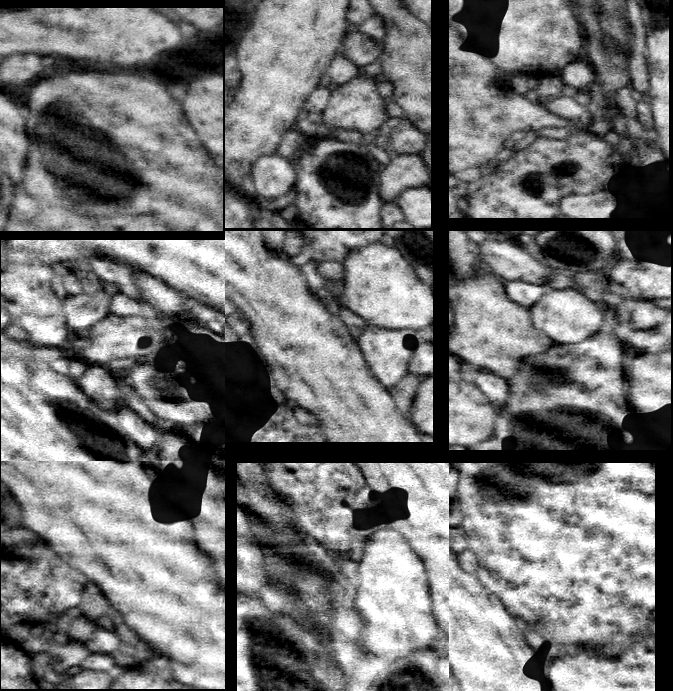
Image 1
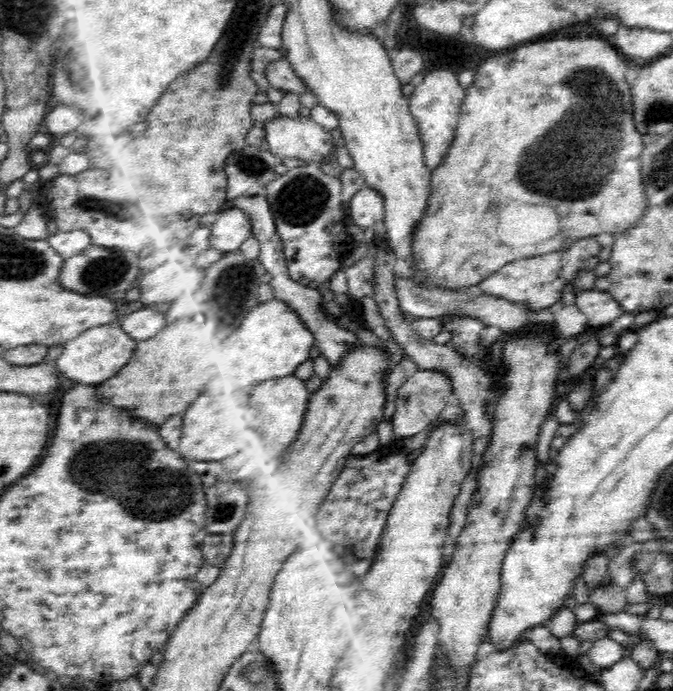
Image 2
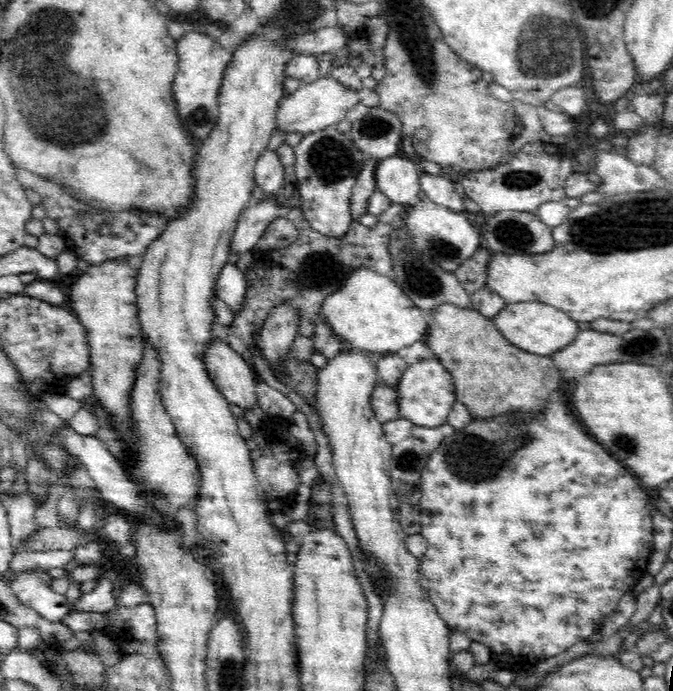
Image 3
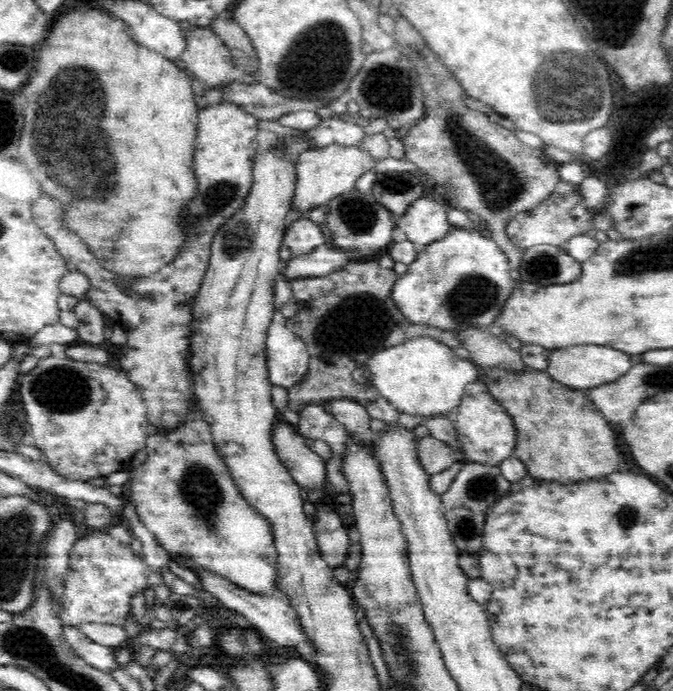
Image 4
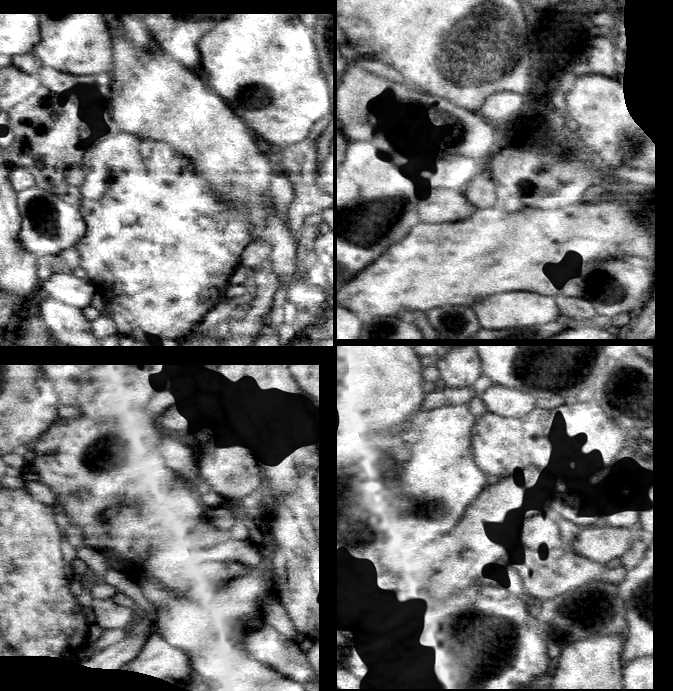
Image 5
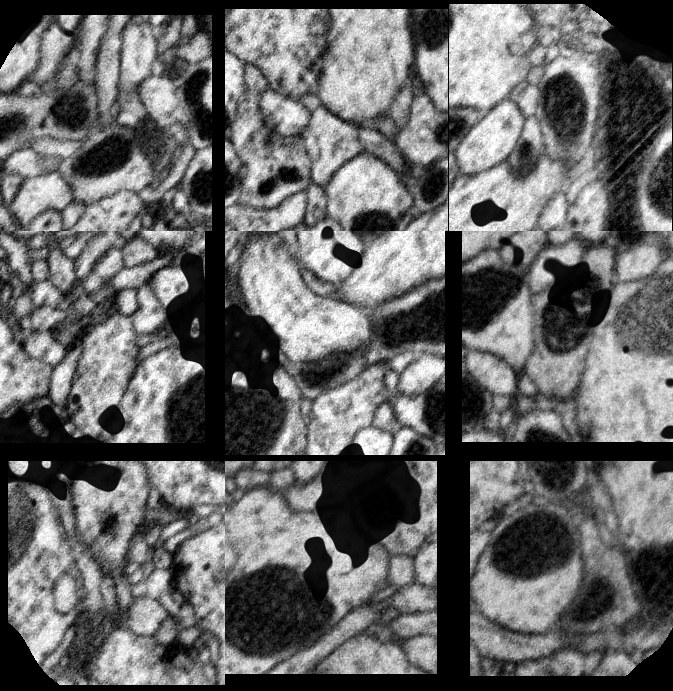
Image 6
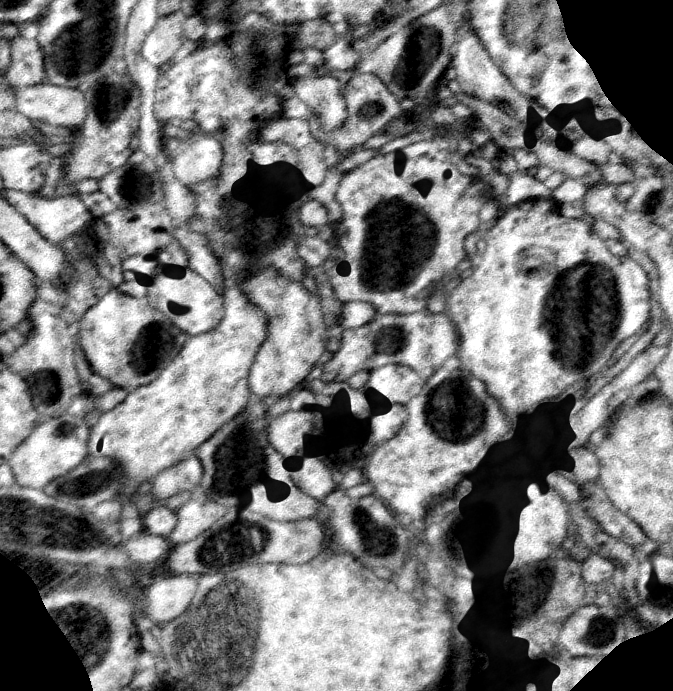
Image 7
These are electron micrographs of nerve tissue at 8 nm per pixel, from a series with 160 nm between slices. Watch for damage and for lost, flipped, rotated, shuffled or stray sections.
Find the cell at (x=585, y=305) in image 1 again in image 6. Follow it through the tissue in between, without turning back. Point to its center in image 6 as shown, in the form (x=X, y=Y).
(x=491, y=141)

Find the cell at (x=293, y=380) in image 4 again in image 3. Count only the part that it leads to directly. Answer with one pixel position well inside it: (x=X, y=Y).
(x=231, y=286)

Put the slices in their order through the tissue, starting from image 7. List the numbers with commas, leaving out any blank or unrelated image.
7, 6, 5, 4, 3, 2, 1

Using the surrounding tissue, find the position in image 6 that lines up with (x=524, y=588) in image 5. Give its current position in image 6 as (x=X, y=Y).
(x=321, y=426)

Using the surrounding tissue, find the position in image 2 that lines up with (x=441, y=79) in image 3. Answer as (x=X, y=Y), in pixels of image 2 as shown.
(x=196, y=131)

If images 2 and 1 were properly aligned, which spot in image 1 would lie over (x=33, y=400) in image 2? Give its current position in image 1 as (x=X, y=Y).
(x=638, y=368)

